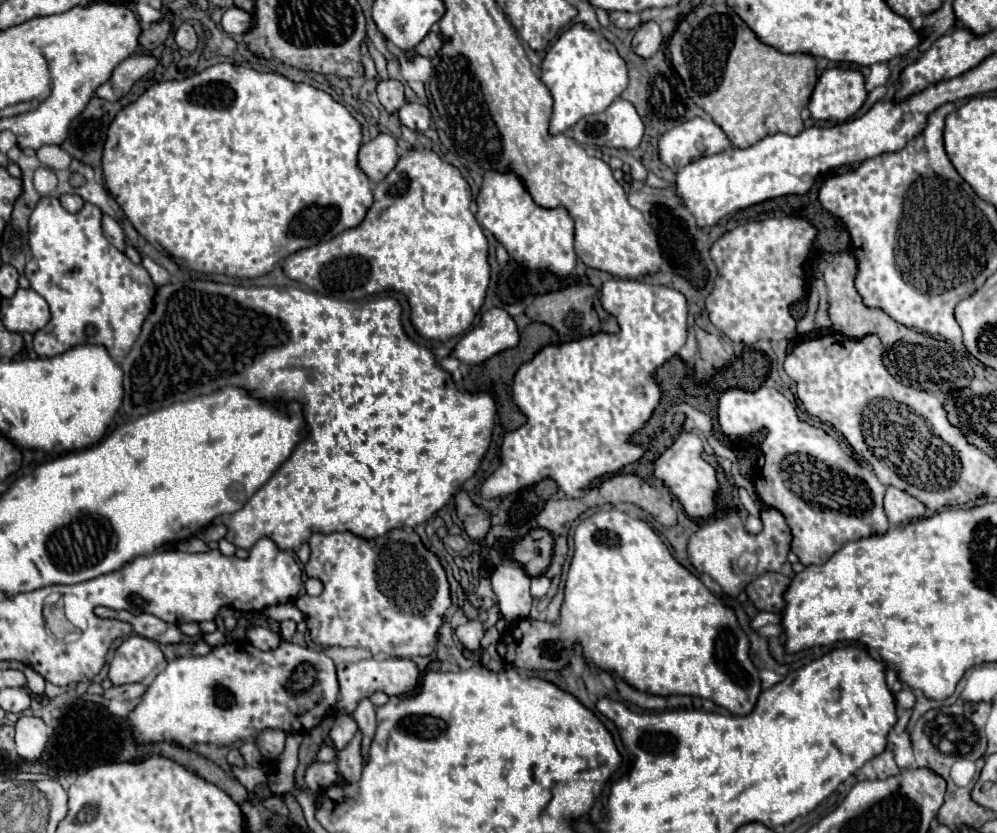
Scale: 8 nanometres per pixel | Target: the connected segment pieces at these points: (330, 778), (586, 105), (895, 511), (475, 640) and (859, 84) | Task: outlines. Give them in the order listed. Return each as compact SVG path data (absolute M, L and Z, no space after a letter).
M313 764L305 774L307 788L313 792L323 792L323 788L329 788L337 782L337 766L331 764Z
M575 24L565 30L557 42L547 50L541 64L541 80L549 88L555 104L549 132L559 134L577 124L583 116L605 112L605 108L621 96L629 84L627 64L619 56L617 48L593 32L585 24Z
M887 486L887 494L885 494L885 514L889 518L889 522L893 524L903 524L909 522L913 518L923 518L925 514L925 504L915 500L913 496L909 496L907 492L895 488L895 486Z
M473 620L473 622L467 622L467 624L459 626L455 630L455 634L457 634L459 642L467 650L479 650L479 642L481 642L481 638L485 634L485 628L483 628L483 624L479 620Z
M853 68L825 70L809 102L811 116L827 122L845 122L865 102L865 76Z

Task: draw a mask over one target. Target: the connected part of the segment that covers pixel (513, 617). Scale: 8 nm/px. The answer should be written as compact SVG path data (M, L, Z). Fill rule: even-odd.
M499 564L491 574L493 592L499 596L501 614L509 624L529 618L529 610L533 602L529 594L529 582L531 578L521 568L513 568L505 564Z

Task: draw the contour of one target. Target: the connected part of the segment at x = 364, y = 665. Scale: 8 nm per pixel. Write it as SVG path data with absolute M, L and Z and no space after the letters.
M365 658L353 664L339 664L337 678L341 692L339 692L339 702L335 706L335 714L351 714L357 708L359 700L369 698L375 692L385 692L387 696L415 694L421 680L421 670L409 658Z

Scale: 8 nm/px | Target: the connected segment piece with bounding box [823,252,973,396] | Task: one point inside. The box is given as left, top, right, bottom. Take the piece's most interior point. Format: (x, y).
(928, 364)

